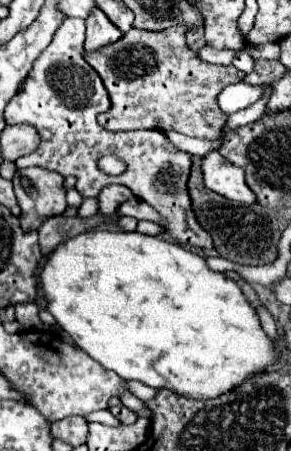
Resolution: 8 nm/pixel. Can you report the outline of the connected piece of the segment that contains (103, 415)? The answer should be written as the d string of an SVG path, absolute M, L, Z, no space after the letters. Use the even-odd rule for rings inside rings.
M97 410L97 412L89 412L87 416L85 416L85 420L87 422L101 422L101 424L105 424L105 426L117 426L119 424L119 420L117 422L111 422L111 412L109 410Z

